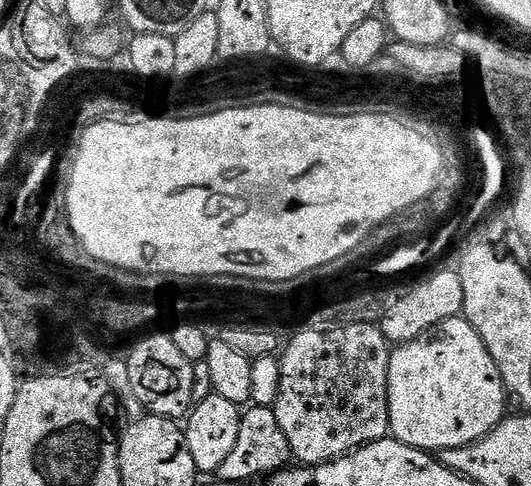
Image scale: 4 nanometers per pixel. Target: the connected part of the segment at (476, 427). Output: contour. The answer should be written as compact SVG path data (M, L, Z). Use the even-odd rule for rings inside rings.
M451 317L391 350L388 428L395 440L425 451L464 447L488 434L505 416L502 375L471 320Z

